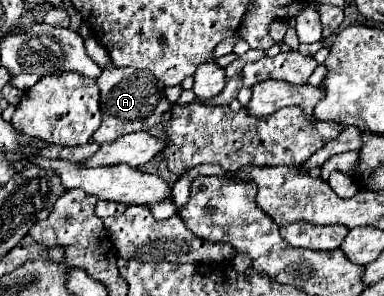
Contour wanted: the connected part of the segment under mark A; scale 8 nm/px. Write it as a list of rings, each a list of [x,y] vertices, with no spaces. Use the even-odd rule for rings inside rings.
[[[106,65],[102,75],[96,79],[100,87],[100,111],[102,111],[102,125],[92,135],[92,141],[96,143],[110,143],[126,133],[136,131],[150,131],[160,121],[170,119],[172,105],[168,103],[164,95],[164,83],[154,79],[150,71],[142,69],[120,69],[114,65]]]

